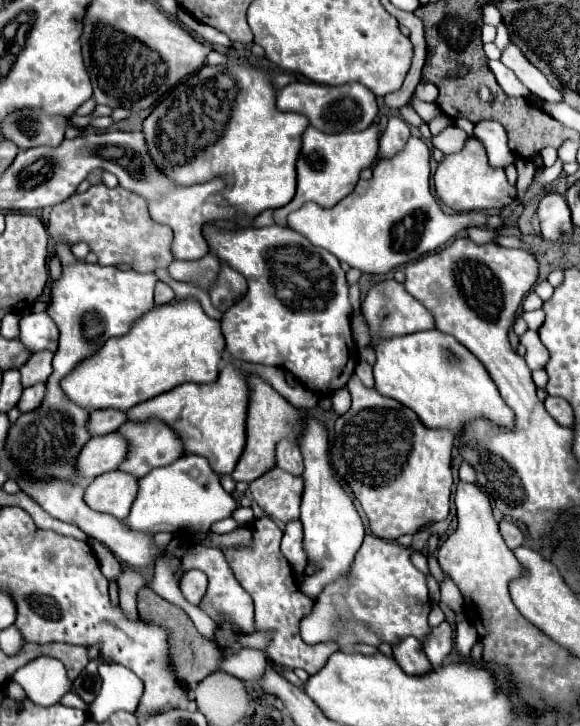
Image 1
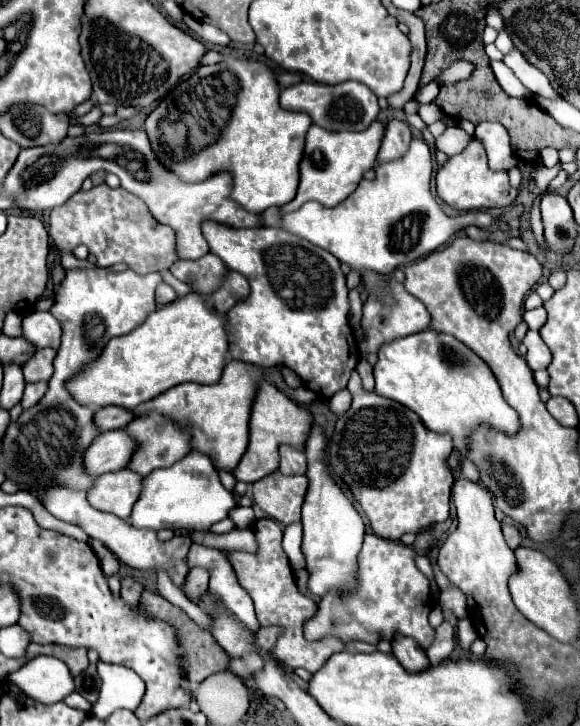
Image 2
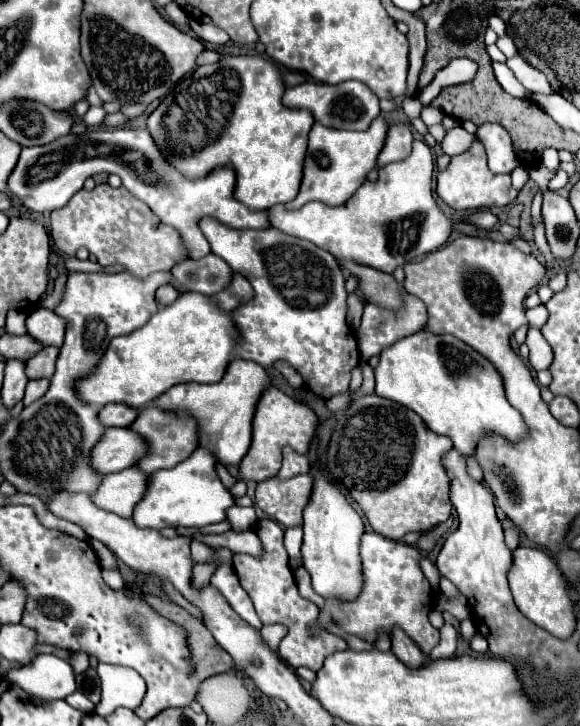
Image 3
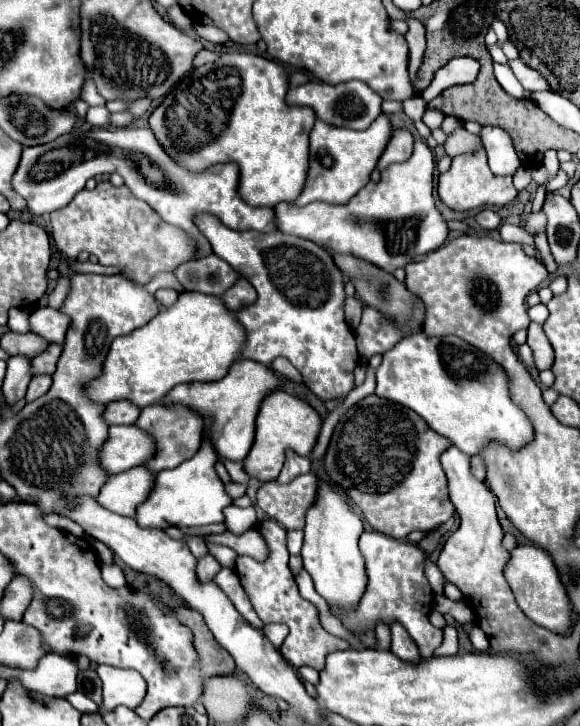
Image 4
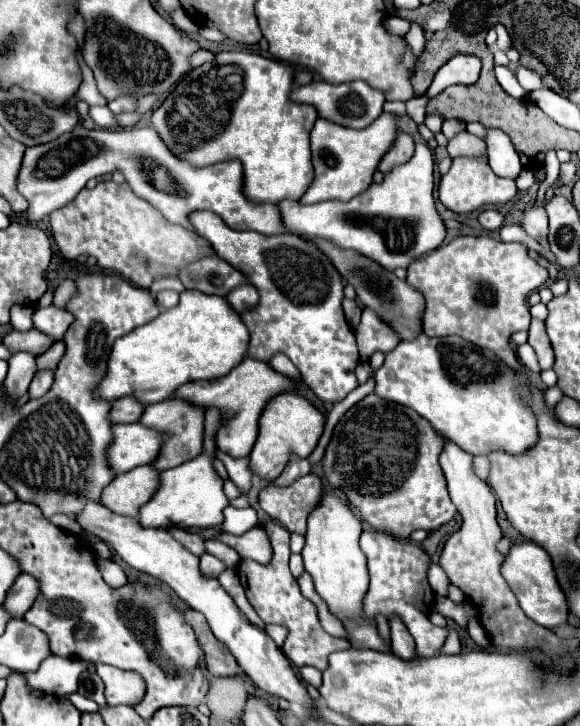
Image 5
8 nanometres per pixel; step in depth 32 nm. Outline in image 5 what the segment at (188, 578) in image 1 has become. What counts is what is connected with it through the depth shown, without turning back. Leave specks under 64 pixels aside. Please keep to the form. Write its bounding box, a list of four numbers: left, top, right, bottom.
[200,554,226,578]

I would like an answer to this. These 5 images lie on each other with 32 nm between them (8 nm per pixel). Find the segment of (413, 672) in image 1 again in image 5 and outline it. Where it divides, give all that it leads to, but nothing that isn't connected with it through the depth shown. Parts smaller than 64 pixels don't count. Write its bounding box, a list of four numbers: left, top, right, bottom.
[390,618,416,660]

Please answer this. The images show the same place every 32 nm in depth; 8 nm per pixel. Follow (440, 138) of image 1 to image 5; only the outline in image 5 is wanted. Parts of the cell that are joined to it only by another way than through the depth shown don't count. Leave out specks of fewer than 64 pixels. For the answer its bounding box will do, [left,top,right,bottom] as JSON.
[446,130,486,158]

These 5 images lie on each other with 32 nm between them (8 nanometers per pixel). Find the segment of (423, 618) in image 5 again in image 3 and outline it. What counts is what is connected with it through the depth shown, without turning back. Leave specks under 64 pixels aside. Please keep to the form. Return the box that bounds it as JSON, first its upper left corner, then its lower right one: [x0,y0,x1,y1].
[310,532,438,654]

